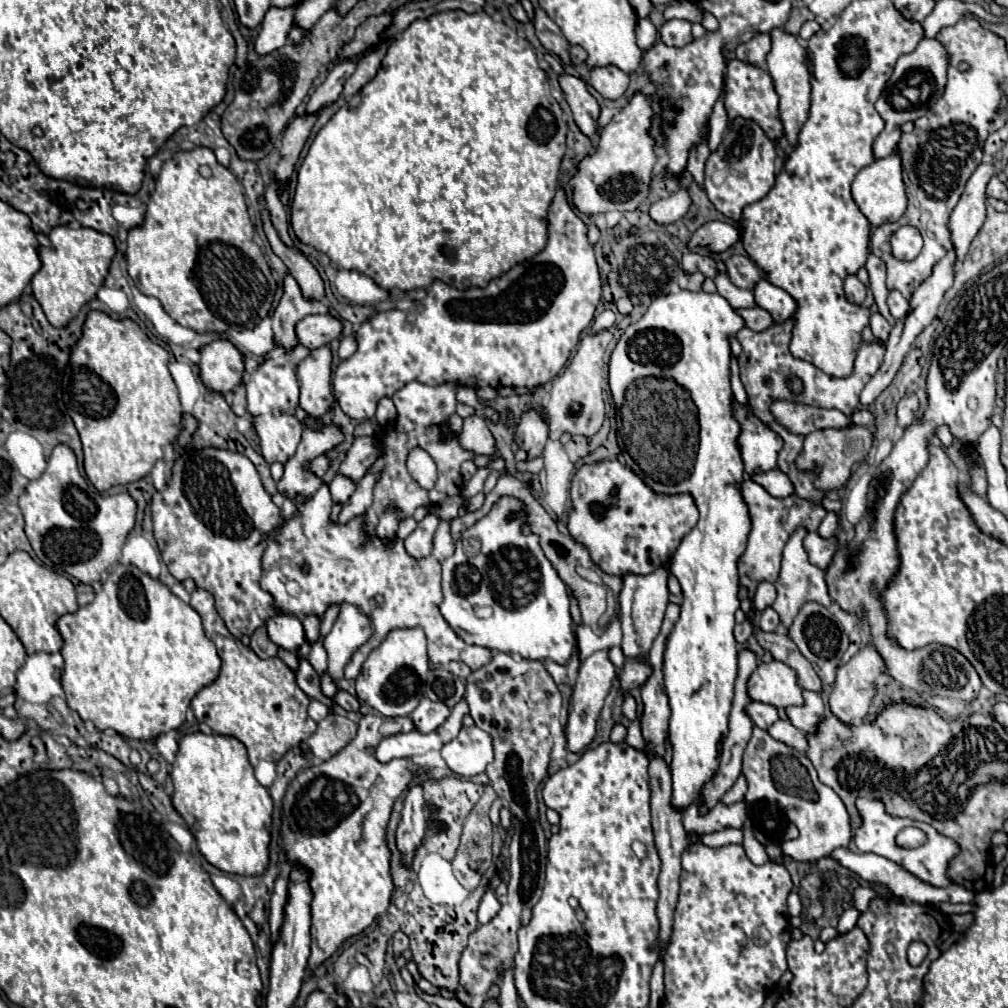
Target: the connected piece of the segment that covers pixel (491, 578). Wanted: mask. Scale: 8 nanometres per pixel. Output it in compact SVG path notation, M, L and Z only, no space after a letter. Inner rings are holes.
M501 498L485 518L461 534L455 554L443 562L441 614L467 644L521 654L527 660L551 658L567 666L575 648L567 588L545 558L537 536L521 534L523 520L523 504ZM463 600L471 606L491 606L493 616L477 620L461 606Z

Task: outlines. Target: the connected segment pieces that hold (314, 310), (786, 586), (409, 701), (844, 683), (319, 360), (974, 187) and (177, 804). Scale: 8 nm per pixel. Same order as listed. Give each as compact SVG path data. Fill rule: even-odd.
M287 274L283 280L283 296L271 316L275 340L287 348L293 348L297 344L295 324L301 318L305 318L307 314L325 314L325 312L327 312L327 304L315 302L315 300L313 302L305 300L295 278L291 274Z
M799 526L791 534L791 538L787 540L785 550L783 550L783 564L781 564L781 574L779 574L779 580L777 580L777 600L773 602L773 608L781 616L783 626L789 626L793 616L797 616L801 604L805 604L809 600L817 600L819 604L825 604L825 606L831 604L831 598L829 598L827 586L825 586L825 572L809 562L809 556L803 548L805 536L807 536L807 528Z
M395 628L385 640L367 656L361 674L355 680L357 698L371 708L379 710L383 716L407 716L417 708L423 698L423 686L427 680L427 640L423 628Z
M871 642L859 650L845 666L841 666L837 670L837 678L835 678L835 684L833 684L833 690L829 694L829 708L831 712L843 720L843 724L853 724L853 726L859 726L865 716L867 716L867 708L871 704L871 698L875 694L875 680L885 672L883 668L883 660L881 656L877 656L875 648L871 646Z
M329 344L311 350L311 354L303 358L299 364L299 386L301 386L299 406L313 418L321 418L333 402L331 368L333 354Z
M987 162L979 164L979 168L969 178L963 196L949 218L949 230L951 230L953 250L957 254L957 266L963 262L975 234L985 222L985 186L993 174L995 168L991 164Z
M185 734L179 738L179 750L171 768L171 782L173 782L173 808L181 814L187 822L189 830L197 840L199 852L211 862L215 868L237 874L237 876L255 876L265 870L269 864L269 828L271 828L271 812L273 800L265 786L261 786L253 774L253 766L247 760L245 746L231 736L223 734Z

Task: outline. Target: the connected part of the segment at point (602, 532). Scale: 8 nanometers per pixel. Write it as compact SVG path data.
M619 460L583 466L571 484L571 536L589 550L591 560L607 574L649 574L669 562L683 536L697 524L697 508L689 496L657 496Z

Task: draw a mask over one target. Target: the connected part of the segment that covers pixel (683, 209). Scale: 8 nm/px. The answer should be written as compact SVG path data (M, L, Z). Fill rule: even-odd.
M683 188L683 194L681 196L669 196L669 198L663 198L663 200L657 200L655 204L651 204L651 218L661 224L661 226L669 226L681 218L687 216L689 212L689 206L691 206L691 196L689 196L689 190Z

